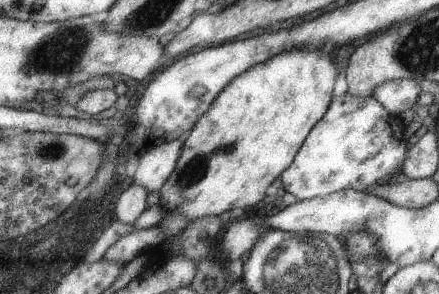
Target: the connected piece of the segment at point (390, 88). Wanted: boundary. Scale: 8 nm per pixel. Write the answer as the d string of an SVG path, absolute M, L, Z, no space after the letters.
M395 79L376 86L373 97L391 114L399 115L408 108L416 107L421 90L419 80Z

